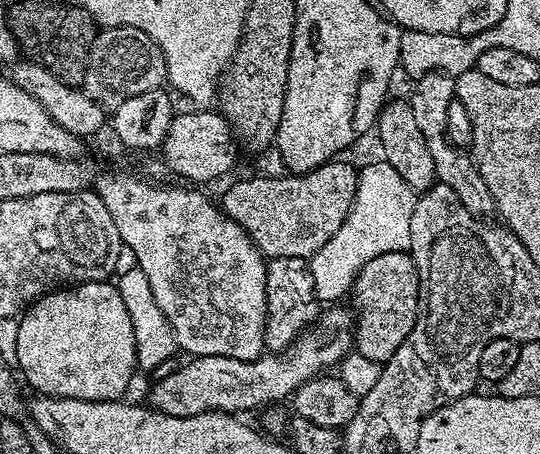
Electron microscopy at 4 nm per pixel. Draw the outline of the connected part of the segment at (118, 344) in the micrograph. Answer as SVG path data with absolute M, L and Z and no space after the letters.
M111 281L103 282L81 282L67 288L53 290L44 295L43 298L32 303L18 318L18 360L16 366L24 373L24 378L36 389L35 393L49 398L77 398L87 402L115 402L125 397L128 385L132 382L132 373L137 373L136 349L134 348L134 327L131 323L130 313L126 312L126 303L118 292L118 288Z

